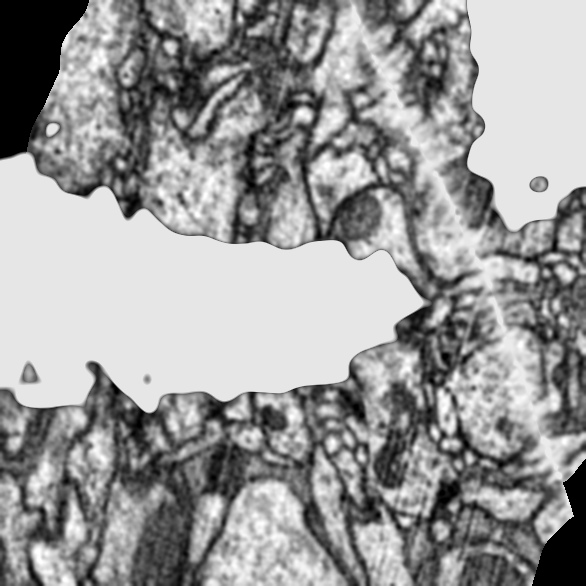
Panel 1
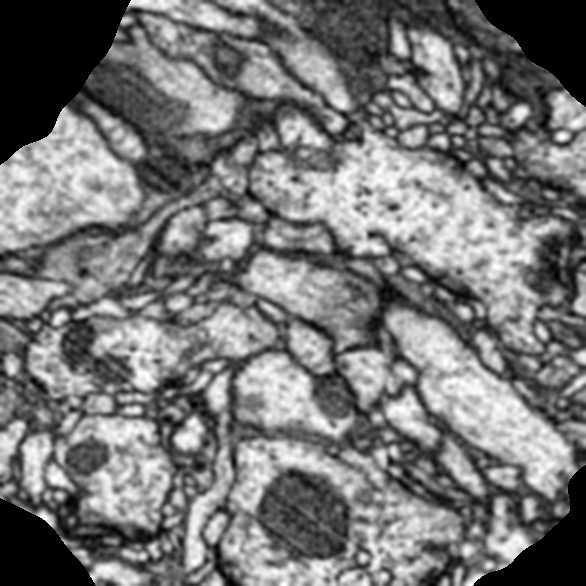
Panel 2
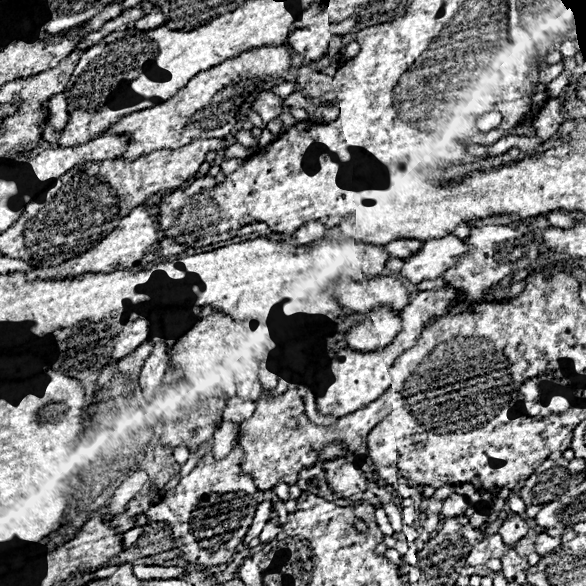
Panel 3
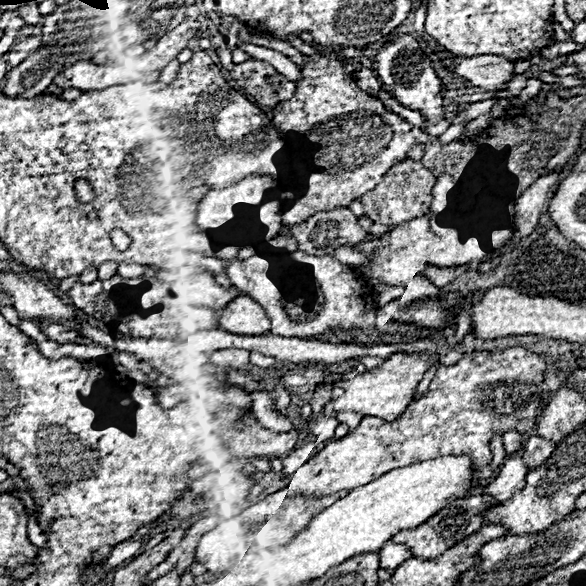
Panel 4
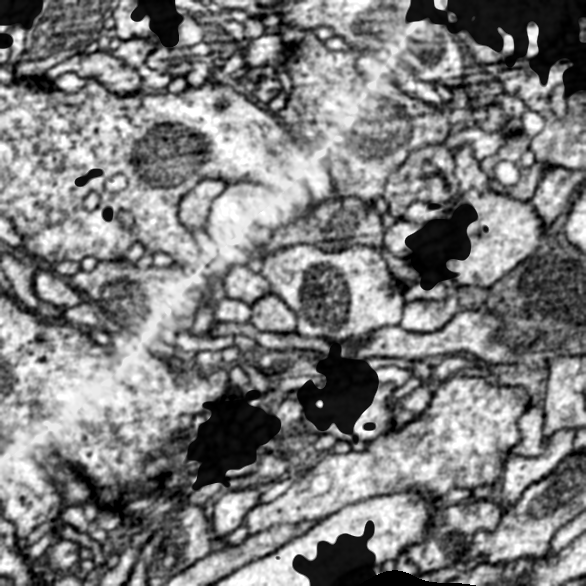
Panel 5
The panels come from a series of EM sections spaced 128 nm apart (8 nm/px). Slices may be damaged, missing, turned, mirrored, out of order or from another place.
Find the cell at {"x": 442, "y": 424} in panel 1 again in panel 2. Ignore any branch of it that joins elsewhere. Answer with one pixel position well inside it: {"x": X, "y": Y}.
{"x": 137, "y": 409}

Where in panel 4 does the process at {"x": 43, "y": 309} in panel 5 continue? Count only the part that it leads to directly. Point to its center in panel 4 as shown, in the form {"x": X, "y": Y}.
{"x": 56, "y": 333}

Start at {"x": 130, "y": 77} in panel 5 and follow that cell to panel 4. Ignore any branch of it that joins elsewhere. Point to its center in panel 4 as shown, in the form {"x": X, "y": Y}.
{"x": 86, "y": 76}

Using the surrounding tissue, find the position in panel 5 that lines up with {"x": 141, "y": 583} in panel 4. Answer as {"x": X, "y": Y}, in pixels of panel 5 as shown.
{"x": 156, "y": 551}

